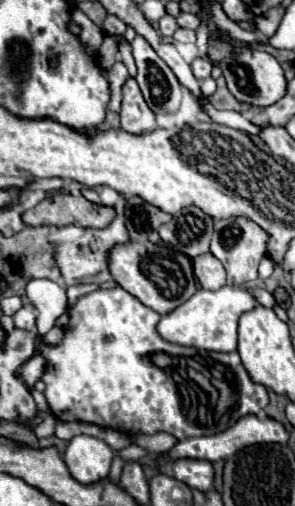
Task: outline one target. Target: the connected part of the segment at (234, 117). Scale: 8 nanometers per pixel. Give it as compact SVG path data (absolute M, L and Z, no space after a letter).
M196 99L198 107L208 113L208 117L214 121L214 123L220 123L220 125L226 125L226 127L232 127L232 129L240 129L248 135L260 135L260 129L254 127L248 119L244 119L240 113L236 111L218 111L208 99Z

